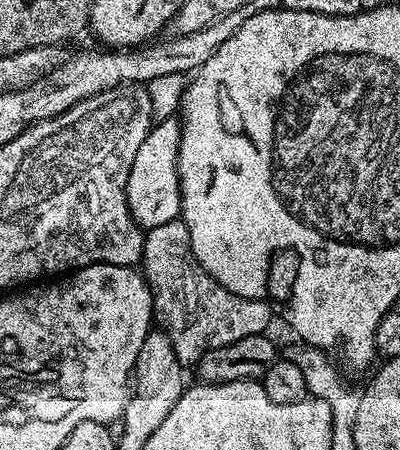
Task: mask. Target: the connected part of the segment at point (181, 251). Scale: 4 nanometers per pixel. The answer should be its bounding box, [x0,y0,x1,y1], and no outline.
[142,219,274,367]

